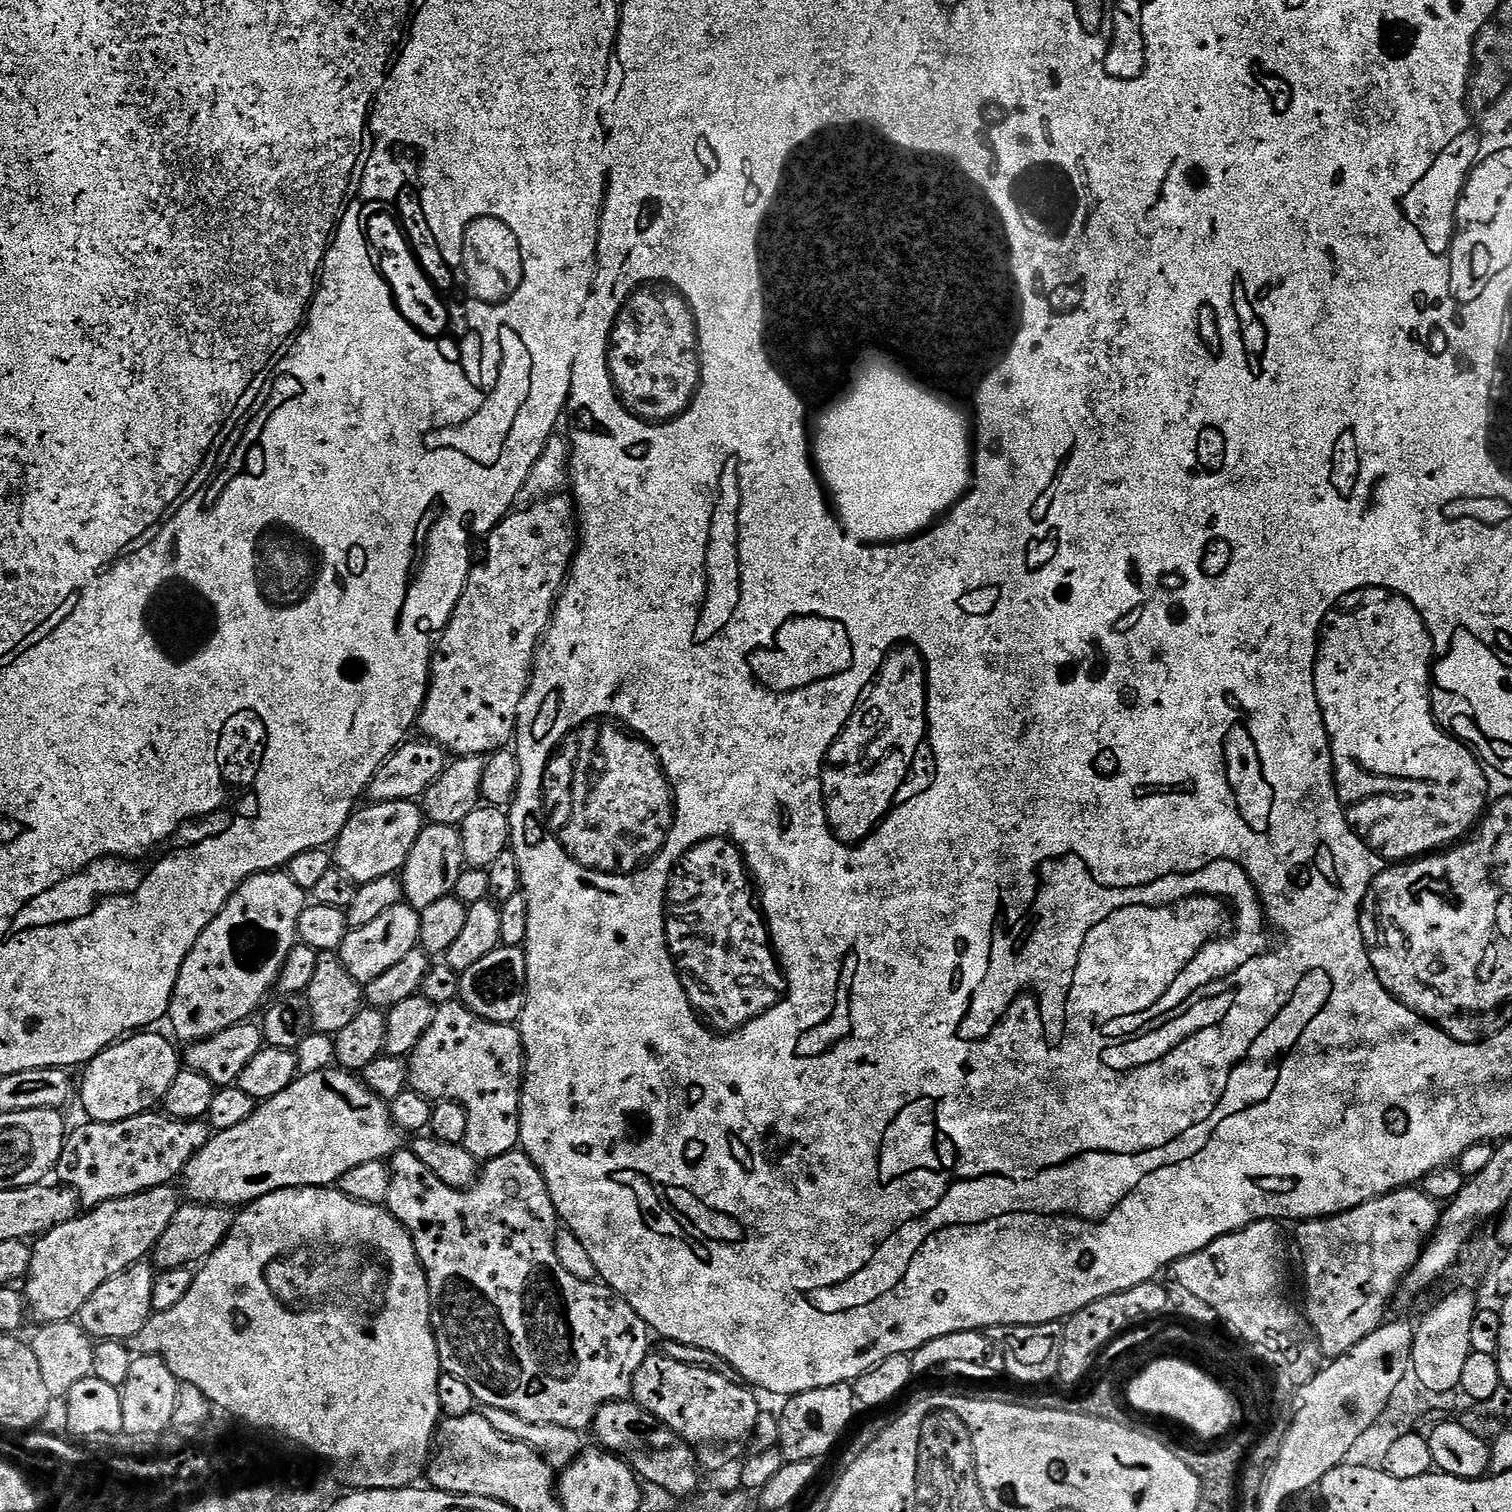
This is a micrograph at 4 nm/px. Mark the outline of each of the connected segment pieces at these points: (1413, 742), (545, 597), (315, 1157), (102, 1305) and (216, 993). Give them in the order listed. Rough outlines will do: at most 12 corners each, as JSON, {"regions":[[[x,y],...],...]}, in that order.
{"regions":[[[1390,590],[1330,604],[1314,690],[1358,774],[1488,788],[1432,713],[1432,636]],[[571,495],[488,533],[418,728],[453,757],[513,743],[578,547]],[[333,1066],[209,1135],[197,1204],[327,1188],[391,1157],[389,1105]],[[151,1263],[86,1298],[78,1323],[93,1341],[130,1342],[154,1315]],[[241,882],[182,962],[166,1017],[197,1044],[261,1011],[305,889]]]}

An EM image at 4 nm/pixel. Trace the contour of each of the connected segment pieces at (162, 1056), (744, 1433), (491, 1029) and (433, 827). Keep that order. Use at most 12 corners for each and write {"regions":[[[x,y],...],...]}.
{"regions":[[[156,1030],[111,1044],[78,1080],[89,1121],[153,1111],[182,1071]],[[659,1354],[635,1403],[683,1438],[705,1473],[749,1451],[751,1387]],[[459,999],[407,1057],[408,1088],[466,1110],[478,1162],[520,1143],[524,1047]],[[425,823],[398,876],[419,910],[453,895],[459,827]]]}

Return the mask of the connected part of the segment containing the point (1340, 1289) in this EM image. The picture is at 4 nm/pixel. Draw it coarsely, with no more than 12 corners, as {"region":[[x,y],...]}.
{"region":[[1413,1186],[1295,1225],[1325,1357],[1385,1323],[1440,1224]]}

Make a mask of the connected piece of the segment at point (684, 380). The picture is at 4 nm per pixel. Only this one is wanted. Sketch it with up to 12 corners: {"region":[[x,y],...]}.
{"region":[[640,280],[604,336],[616,404],[668,428],[704,392],[688,292]]}

